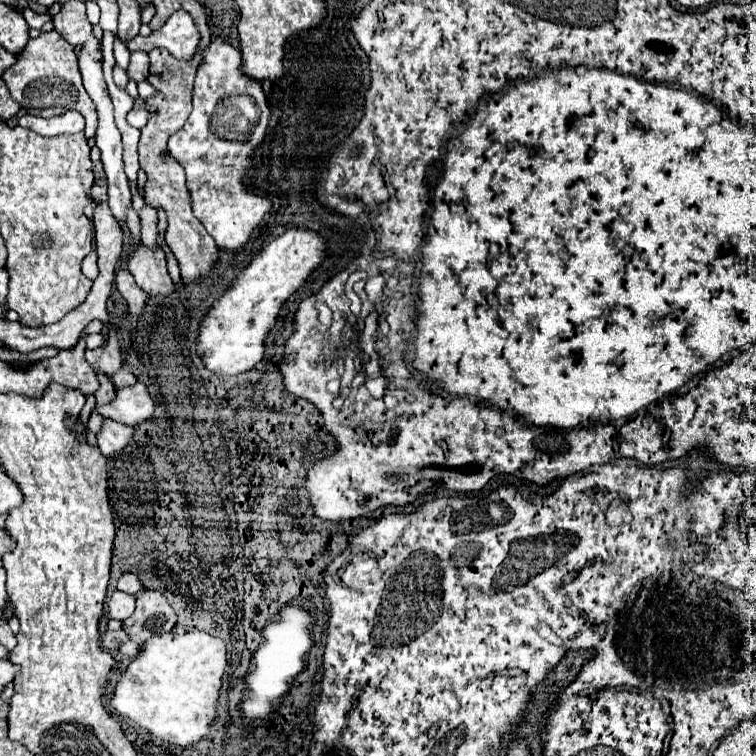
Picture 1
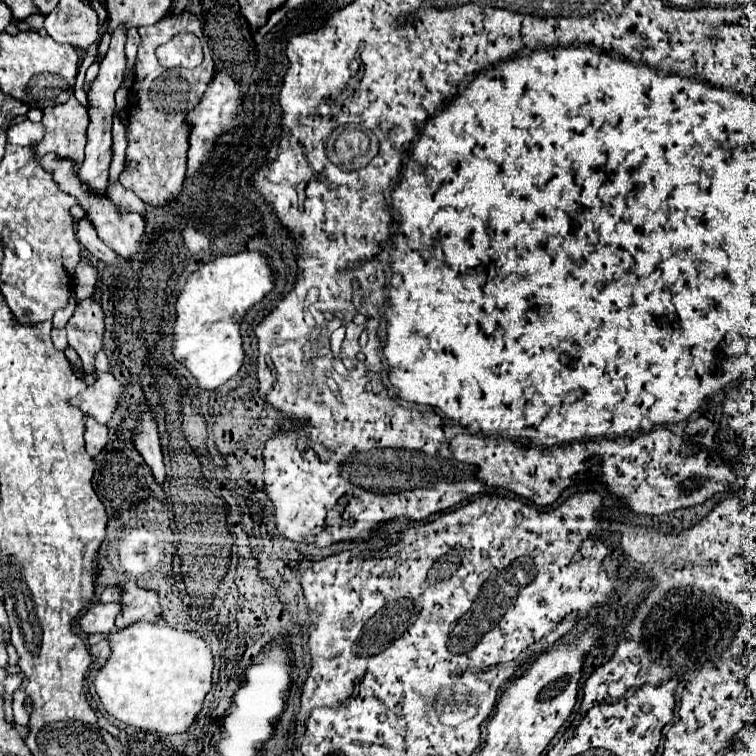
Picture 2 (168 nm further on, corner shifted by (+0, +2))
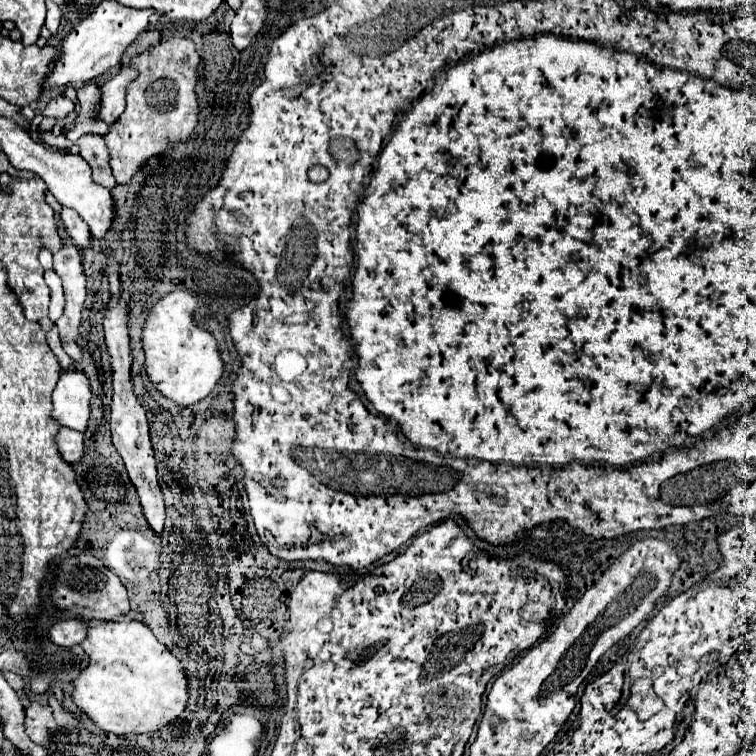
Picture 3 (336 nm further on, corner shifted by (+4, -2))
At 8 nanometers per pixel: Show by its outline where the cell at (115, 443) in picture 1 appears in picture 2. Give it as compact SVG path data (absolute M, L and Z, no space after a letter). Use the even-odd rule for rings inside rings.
M86 417L86 433L84 433L84 439L86 439L86 451L88 455L96 457L106 445L108 445L108 425L102 425L102 423L94 423L94 419Z

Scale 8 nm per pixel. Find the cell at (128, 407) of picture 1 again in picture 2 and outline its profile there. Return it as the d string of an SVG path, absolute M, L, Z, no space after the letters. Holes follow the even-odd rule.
M100 371L96 373L98 377L94 385L86 387L86 391L70 399L70 403L76 405L84 415L92 415L100 423L108 423L118 411L120 401L128 397L128 387L110 373L100 373Z

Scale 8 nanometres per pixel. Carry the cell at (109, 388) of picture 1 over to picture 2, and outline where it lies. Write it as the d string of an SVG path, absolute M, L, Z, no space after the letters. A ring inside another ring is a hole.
M84 299L66 323L68 345L80 355L84 371L92 377L96 377L94 357L102 351L104 327L104 311L94 299Z

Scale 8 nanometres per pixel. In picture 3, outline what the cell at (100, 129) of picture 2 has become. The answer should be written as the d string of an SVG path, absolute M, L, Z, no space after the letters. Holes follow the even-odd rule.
M90 83L82 89L78 89L78 101L80 101L80 121L92 121L96 111L98 111L98 103L100 103L100 87L96 83Z

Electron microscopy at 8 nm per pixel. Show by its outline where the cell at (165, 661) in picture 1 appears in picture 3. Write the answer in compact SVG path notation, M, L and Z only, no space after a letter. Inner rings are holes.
M112 621L108 625L90 625L86 639L80 643L88 655L88 667L80 671L74 679L72 701L88 715L104 733L126 735L126 733L148 733L166 727L174 717L178 717L188 701L188 679L182 663L170 655L170 651L154 637L154 633L138 621Z

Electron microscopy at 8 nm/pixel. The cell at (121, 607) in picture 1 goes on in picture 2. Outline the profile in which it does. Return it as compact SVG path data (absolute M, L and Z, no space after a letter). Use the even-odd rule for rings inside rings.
M94 603L78 621L84 633L110 633L114 629L114 619L122 611L120 603Z

